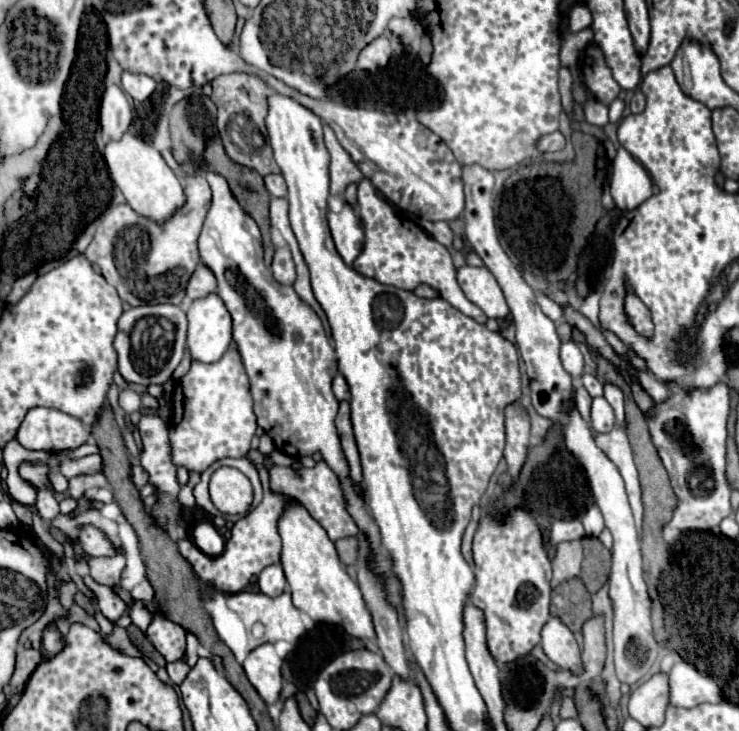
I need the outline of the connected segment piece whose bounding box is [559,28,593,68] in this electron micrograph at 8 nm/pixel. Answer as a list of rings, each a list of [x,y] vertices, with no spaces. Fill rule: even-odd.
[[[591,28],[583,30],[583,32],[577,32],[577,34],[565,34],[561,38],[561,50],[559,50],[559,58],[561,58],[561,64],[571,68],[575,66],[575,58],[587,48],[587,44],[593,40],[593,32]]]

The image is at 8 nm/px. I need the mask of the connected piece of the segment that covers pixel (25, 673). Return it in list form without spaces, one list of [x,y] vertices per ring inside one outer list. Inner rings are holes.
[[[19,648],[17,652],[17,666],[15,666],[15,672],[11,676],[11,686],[21,692],[27,678],[31,676],[31,672],[39,666],[41,662],[41,652],[39,650],[33,650],[33,648]]]

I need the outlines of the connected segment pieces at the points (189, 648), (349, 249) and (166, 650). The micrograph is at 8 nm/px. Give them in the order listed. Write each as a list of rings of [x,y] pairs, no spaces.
[[[190,632],[186,633],[186,655],[187,655],[187,664],[192,668],[199,656],[198,656],[198,647],[200,643],[195,635]]]
[[[345,202],[341,212],[327,212],[327,220],[329,220],[329,228],[337,246],[339,256],[343,258],[343,262],[347,266],[353,264],[353,260],[361,254],[363,250],[363,238],[365,238],[365,230],[363,230],[363,222],[357,214],[357,210]]]
[[[155,612],[151,624],[145,630],[145,638],[165,658],[165,662],[177,662],[185,656],[185,630],[173,620]]]

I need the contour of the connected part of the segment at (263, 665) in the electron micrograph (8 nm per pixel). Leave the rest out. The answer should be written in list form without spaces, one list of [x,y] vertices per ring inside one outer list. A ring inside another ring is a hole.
[[[261,644],[255,648],[243,662],[249,682],[255,686],[259,696],[267,704],[275,704],[281,698],[283,678],[281,678],[281,660],[277,658],[271,644]]]

